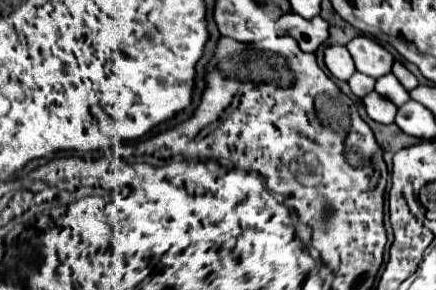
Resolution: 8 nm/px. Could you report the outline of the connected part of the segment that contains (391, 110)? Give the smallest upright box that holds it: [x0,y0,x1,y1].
[363,91,397,125]

